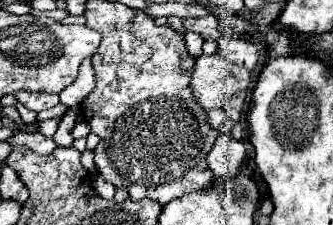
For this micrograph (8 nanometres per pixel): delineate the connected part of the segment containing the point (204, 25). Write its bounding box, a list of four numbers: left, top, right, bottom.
[184,16,224,40]

